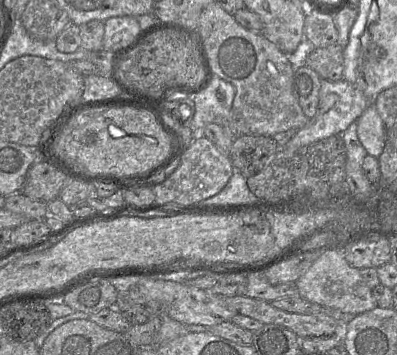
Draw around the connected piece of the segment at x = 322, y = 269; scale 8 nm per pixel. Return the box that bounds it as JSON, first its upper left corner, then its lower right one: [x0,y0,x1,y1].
[296,249,378,315]

